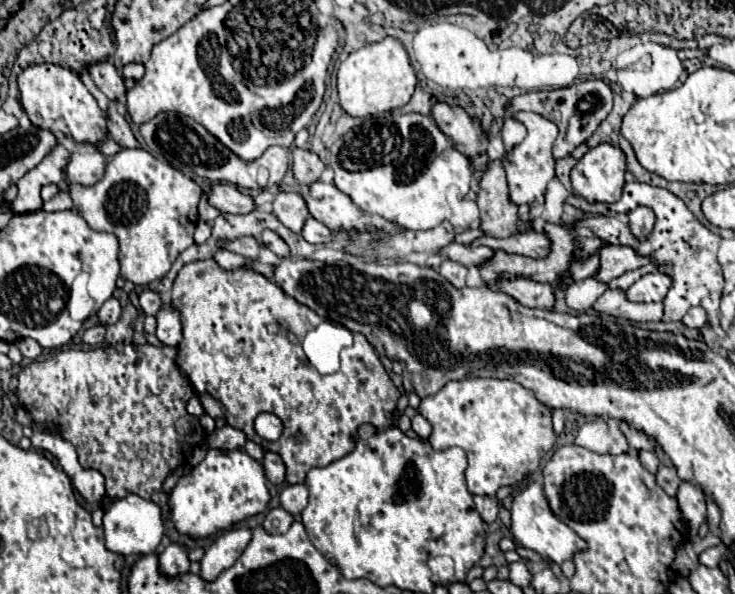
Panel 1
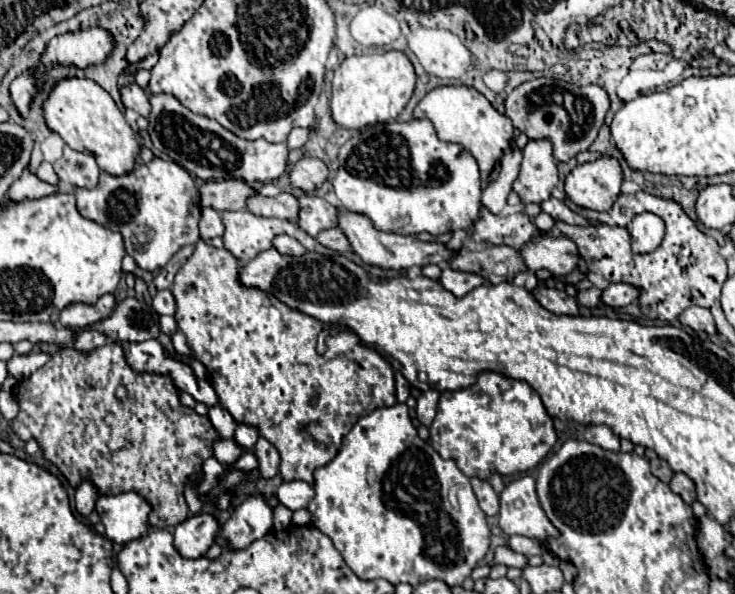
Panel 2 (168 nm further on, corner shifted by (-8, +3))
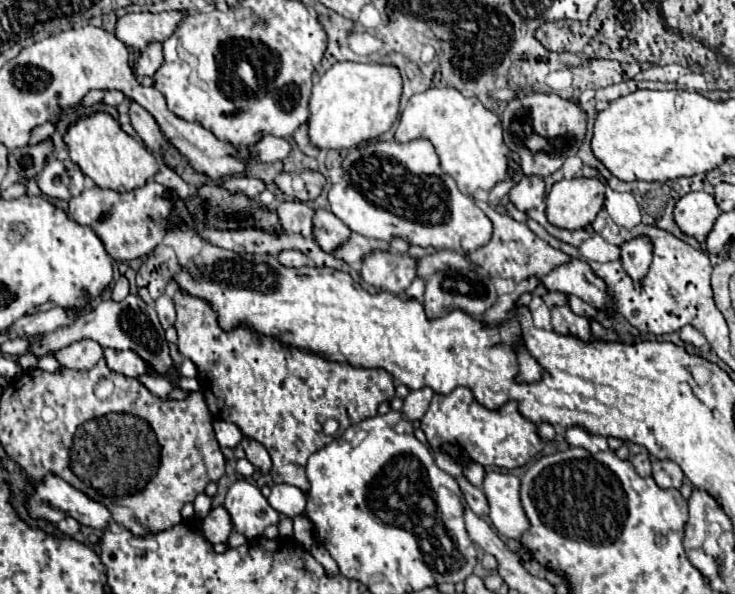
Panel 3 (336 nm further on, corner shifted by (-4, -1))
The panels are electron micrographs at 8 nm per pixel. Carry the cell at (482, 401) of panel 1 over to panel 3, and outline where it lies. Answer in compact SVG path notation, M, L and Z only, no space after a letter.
M457 387L449 395L435 395L429 411L421 419L421 429L433 451L447 453L461 465L465 465L465 461L475 461L483 467L515 469L523 467L545 447L537 425L521 417L517 401L509 401L501 405L501 409L485 409L467 387Z

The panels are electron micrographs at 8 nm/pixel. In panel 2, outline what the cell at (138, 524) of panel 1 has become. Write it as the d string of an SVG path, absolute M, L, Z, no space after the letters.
M137 493L99 495L95 511L107 529L107 537L119 545L145 535L145 529L149 527L149 505L145 505Z

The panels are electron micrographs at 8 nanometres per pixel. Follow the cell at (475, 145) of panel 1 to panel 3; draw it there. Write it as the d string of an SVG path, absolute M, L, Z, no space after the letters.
M435 87L413 95L401 113L395 141L405 143L425 137L435 145L441 159L441 169L449 173L461 193L489 191L509 173L509 149L503 143L501 119L491 113L477 97L465 97L453 87Z

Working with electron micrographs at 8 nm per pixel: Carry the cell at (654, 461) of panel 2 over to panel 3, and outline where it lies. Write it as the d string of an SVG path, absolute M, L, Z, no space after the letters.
M643 449L639 455L631 457L631 463L635 467L635 471L641 475L641 477L649 477L651 475L651 457L649 453Z

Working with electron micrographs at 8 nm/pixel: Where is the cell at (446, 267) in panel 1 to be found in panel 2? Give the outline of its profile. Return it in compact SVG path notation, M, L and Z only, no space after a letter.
M445 267L441 277L439 277L439 283L443 285L443 289L453 293L455 297L463 297L471 289L475 289L479 285L485 285L487 279L477 275L477 273L463 273L463 271L453 271L453 269Z

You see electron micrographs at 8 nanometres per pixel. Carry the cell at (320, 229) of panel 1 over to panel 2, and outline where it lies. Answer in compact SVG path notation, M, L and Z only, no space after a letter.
M327 229L325 233L319 233L317 241L327 247L327 249L333 249L333 251L339 251L339 253L345 253L349 251L349 239L345 237L345 233L341 229Z

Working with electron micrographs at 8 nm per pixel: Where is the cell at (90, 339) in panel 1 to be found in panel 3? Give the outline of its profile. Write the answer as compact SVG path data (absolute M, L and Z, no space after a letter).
M83 339L83 341L77 341L77 343L73 343L71 347L67 347L63 351L57 351L55 357L63 367L91 369L103 357L103 349L97 341Z

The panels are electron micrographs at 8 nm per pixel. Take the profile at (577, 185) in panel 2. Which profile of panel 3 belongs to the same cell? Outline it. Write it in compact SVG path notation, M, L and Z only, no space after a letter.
M595 177L557 181L547 195L547 219L565 229L583 229L593 223L605 203L605 183Z

